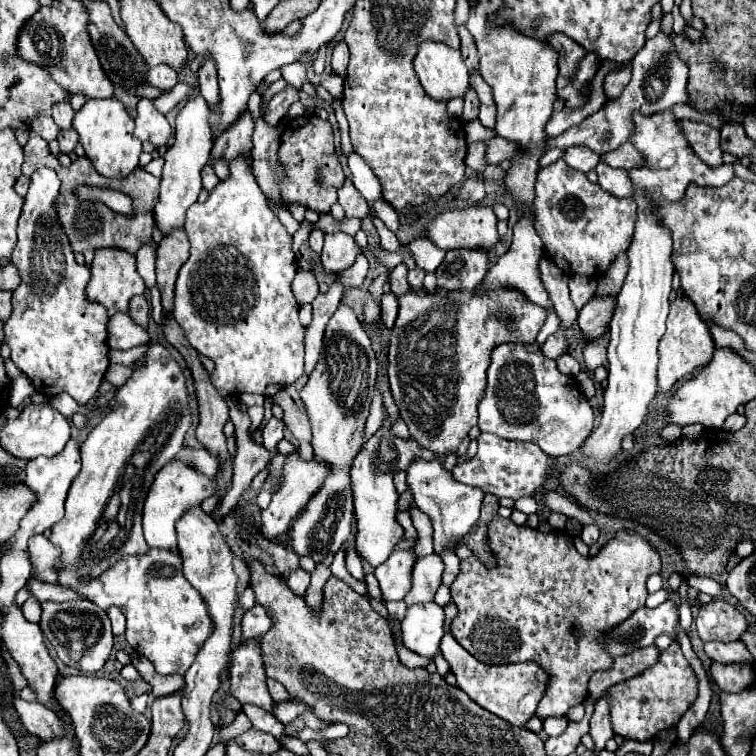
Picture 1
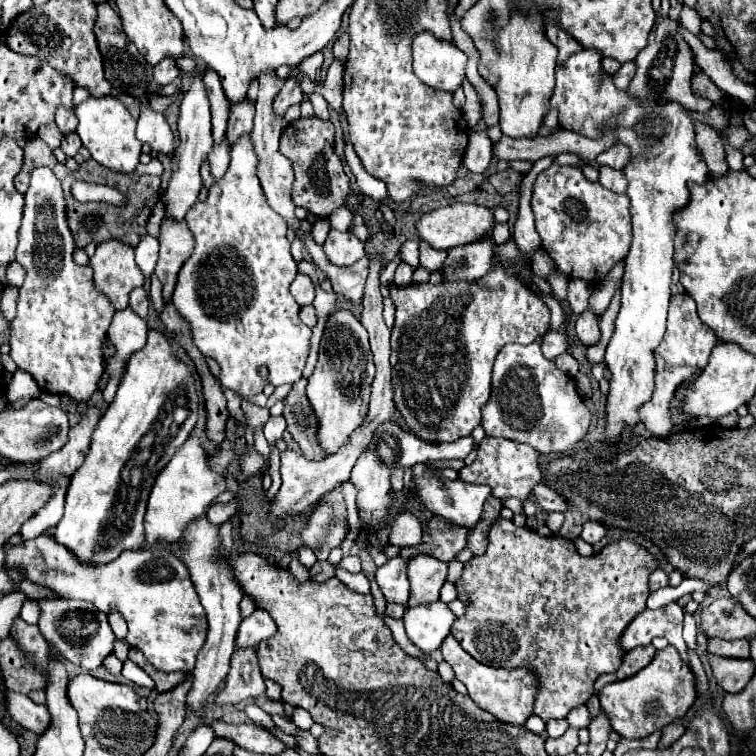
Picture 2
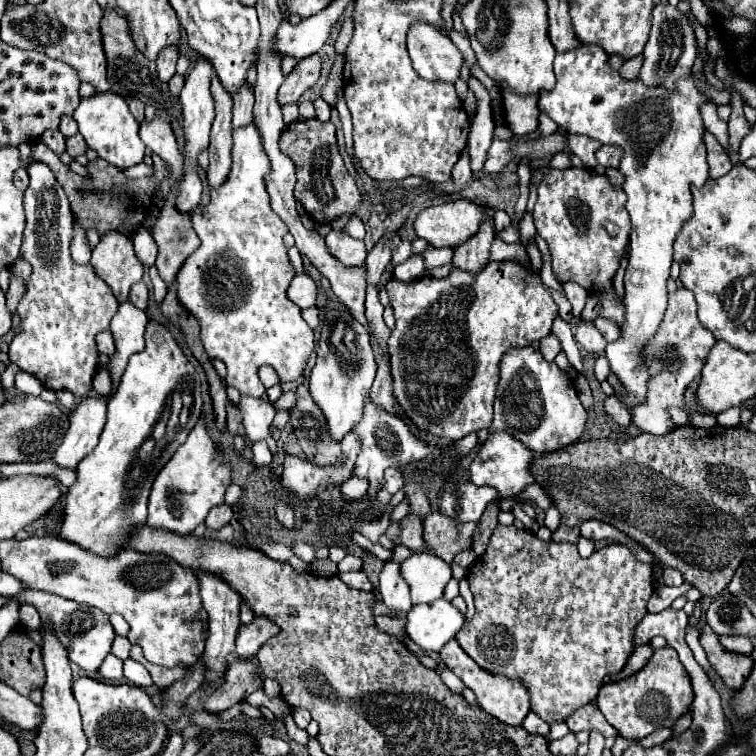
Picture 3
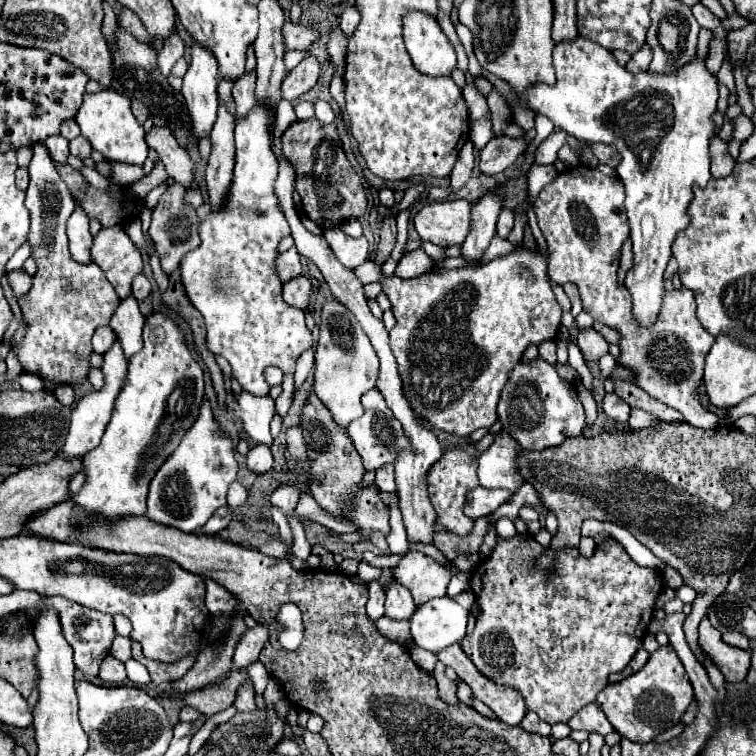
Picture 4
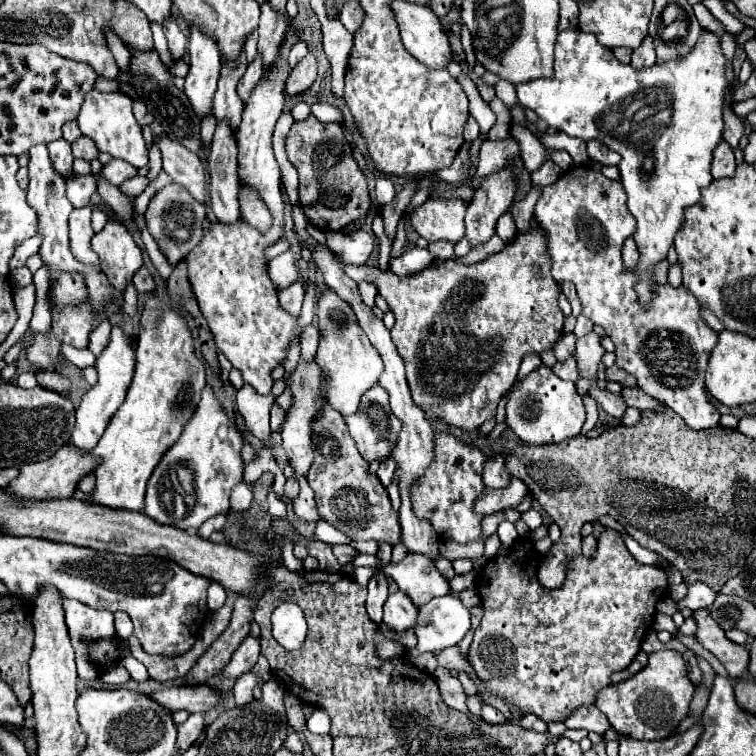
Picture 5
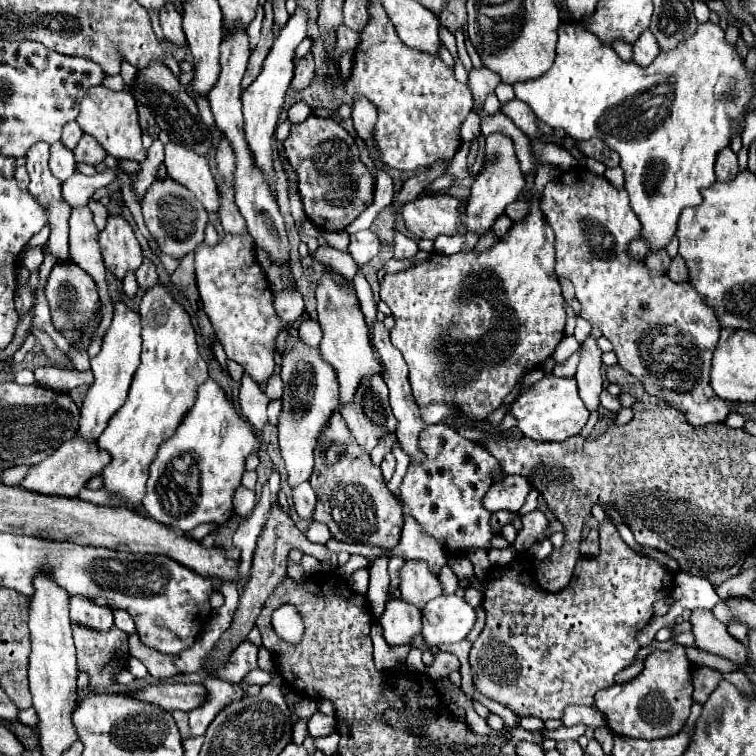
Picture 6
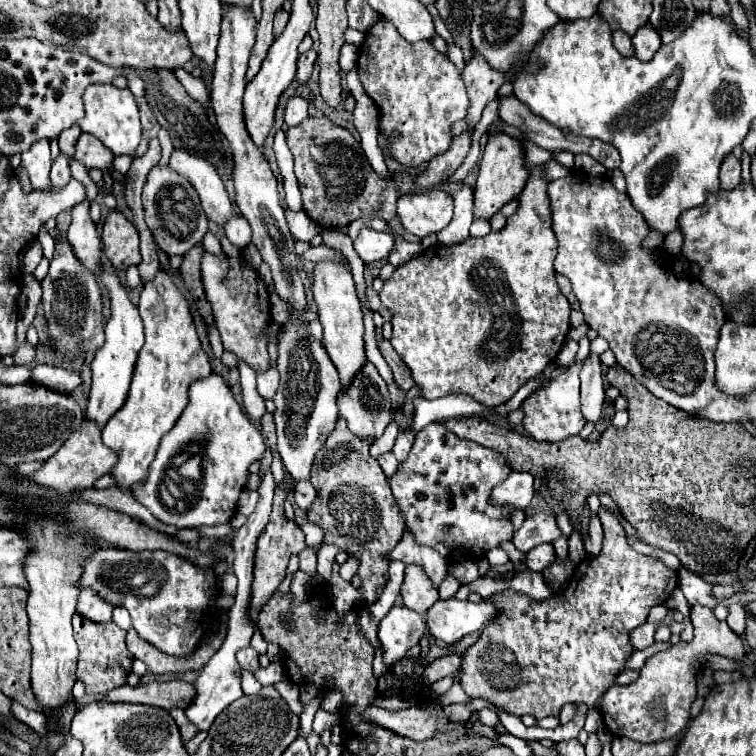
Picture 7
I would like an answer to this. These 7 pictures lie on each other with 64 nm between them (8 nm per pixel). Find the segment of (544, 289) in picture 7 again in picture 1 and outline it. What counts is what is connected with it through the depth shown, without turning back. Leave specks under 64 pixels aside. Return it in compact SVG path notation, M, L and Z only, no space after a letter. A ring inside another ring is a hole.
M478 286L474 292L426 292L424 288L420 290L408 290L406 294L398 296L398 318L396 318L396 324L392 328L392 334L390 334L390 348L388 348L388 360L390 360L390 366L388 366L388 378L390 378L390 390L392 390L392 396L394 396L394 402L396 406L400 408L400 416L402 420L406 422L408 430L410 430L410 436L424 448L430 448L434 452L440 452L440 454L446 454L446 452L452 452L458 448L458 442L462 438L468 436L470 428L474 428L478 424L478 400L482 400L482 392L486 392L486 368L490 366L490 352L498 346L498 344L504 344L504 342L522 342L522 344L532 344L540 332L540 328L544 326L546 322L546 310L538 304L530 304L530 300L526 300L526 296L522 296L522 292L518 292L516 288L482 288Z

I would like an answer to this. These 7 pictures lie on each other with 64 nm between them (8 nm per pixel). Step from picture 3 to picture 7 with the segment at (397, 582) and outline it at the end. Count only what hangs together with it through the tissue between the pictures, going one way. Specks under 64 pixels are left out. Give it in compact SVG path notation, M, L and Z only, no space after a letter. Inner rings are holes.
M400 604L394 606L380 622L378 630L384 666L392 670L400 660L404 660L406 652L418 646L424 632L426 632L426 622L422 614Z

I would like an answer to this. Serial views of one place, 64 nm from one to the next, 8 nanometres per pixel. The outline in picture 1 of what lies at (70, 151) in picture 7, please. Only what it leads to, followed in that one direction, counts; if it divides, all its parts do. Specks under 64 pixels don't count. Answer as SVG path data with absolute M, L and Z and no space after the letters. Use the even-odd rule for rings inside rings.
M60 102L52 108L52 118L58 124L60 130L72 128L72 118L74 118L74 110L70 106L70 102Z

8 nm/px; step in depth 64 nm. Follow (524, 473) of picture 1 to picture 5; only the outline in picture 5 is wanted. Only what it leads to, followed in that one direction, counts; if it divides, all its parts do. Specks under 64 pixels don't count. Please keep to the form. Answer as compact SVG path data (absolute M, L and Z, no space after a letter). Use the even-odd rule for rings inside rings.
M496 454L494 458L490 458L484 464L484 474L482 476L484 476L484 484L488 488L504 488L504 486L508 486L510 478L512 478L504 468L504 456L502 454Z

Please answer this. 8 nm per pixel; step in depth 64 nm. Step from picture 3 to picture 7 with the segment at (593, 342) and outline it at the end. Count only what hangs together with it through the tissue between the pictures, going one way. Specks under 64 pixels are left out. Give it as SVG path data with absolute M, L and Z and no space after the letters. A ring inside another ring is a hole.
M590 352L586 358L582 372L580 372L582 388L580 388L580 402L582 402L582 414L586 422L598 422L602 404L604 404L604 384L602 384L602 368L600 358Z

